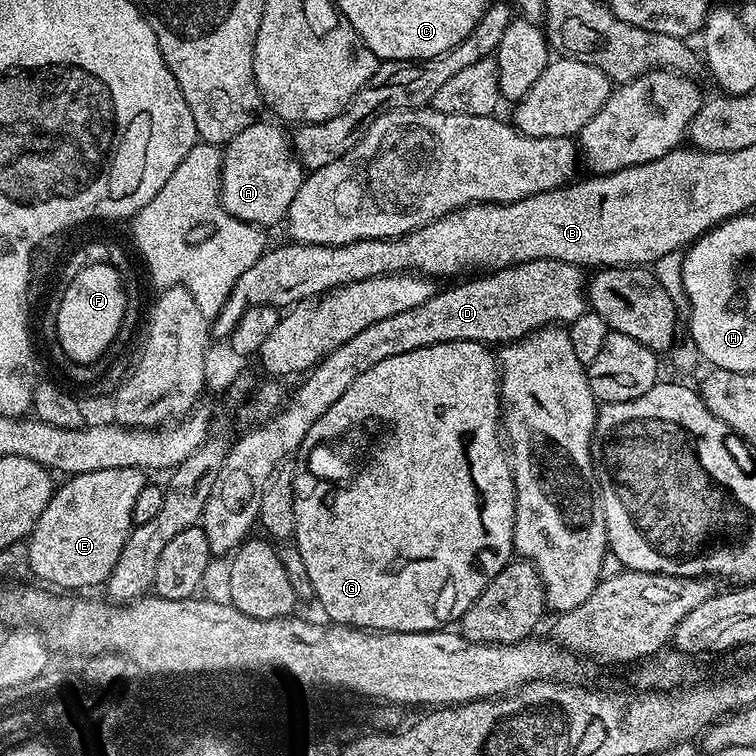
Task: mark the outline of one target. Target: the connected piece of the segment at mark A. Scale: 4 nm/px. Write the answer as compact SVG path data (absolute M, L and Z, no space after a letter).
M257 122L246 126L246 130L242 130L242 134L229 140L223 149L224 165L220 171L220 201L231 216L244 220L247 224L269 226L268 224L276 224L279 220L281 223L287 217L290 202L294 202L294 194L298 194L306 175L306 169L300 163L290 143L289 133L287 131L284 133L279 128L281 125L276 124Z

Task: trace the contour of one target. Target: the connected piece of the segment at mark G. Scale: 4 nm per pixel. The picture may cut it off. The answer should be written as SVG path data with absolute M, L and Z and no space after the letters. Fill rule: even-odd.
M473 340L466 342L442 342L434 346L426 346L418 350L410 350L406 354L394 354L394 358L386 358L382 362L378 362L378 366L370 366L370 370L366 370L366 374L358 374L358 378L354 382L350 382L350 390L346 390L346 394L342 394L342 398L338 398L338 402L334 402L334 406L330 406L330 410L326 410L326 414L322 414L318 418L318 422L314 422L314 426L310 426L310 430L306 434L304 444L327 445L329 442L339 441L342 434L346 434L350 424L356 424L359 419L374 416L378 418L378 422L383 424L391 424L392 437L388 442L380 447L380 451L376 454L376 463L372 464L370 471L359 483L354 484L352 490L358 490L356 498L348 494L338 496L338 500L333 504L322 504L318 508L312 506L312 498L316 494L316 498L322 498L322 490L319 480L307 472L297 475L297 483L299 492L295 498L294 516L295 516L295 534L293 536L294 545L302 555L302 560L310 578L311 586L314 590L314 598L316 602L320 602L326 617L329 621L336 624L344 624L348 627L363 628L367 631L385 631L385 632L434 632L443 629L451 622L459 621L461 616L466 614L466 610L479 596L482 590L486 590L486 586L492 579L502 571L504 567L513 559L514 549L512 539L514 538L514 522L516 521L516 491L514 490L513 474L511 461L509 460L505 445L502 443L502 405L500 402L500 374L498 371L498 360L494 355L493 349L486 344L479 344ZM354 510L364 510L366 522L364 522L364 544L362 538L358 538L358 544L350 544L350 540L344 542L344 534L348 532L340 532L340 524L334 522L344 522L344 518L338 516L352 516Z

